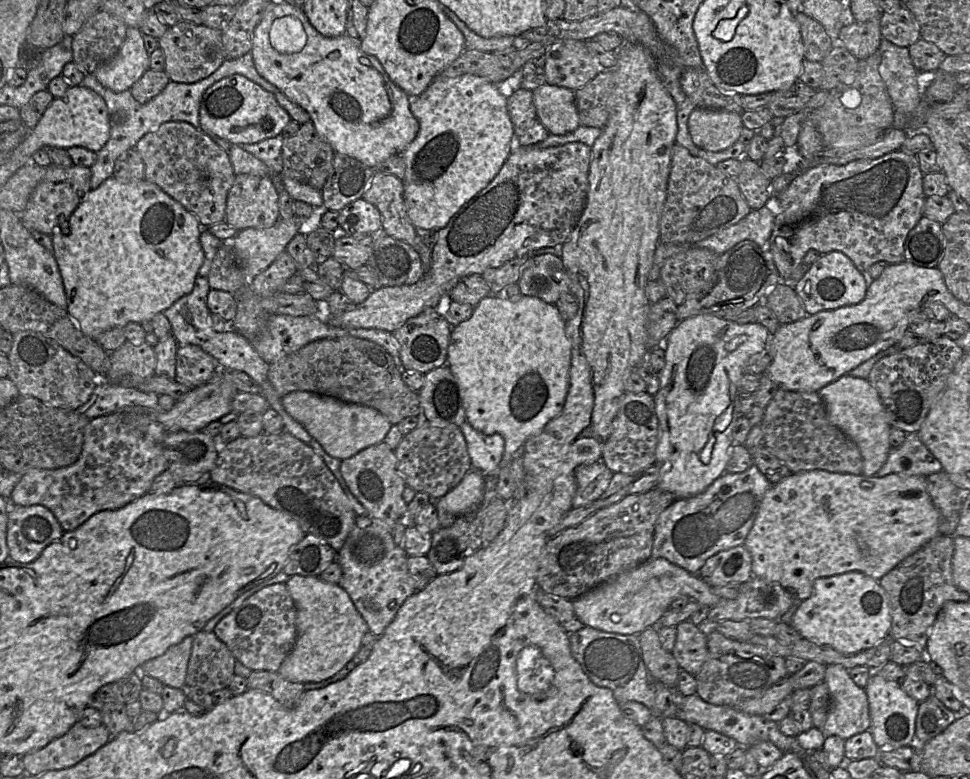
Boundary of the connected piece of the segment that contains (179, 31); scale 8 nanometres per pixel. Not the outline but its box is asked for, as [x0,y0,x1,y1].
[158,21,226,83]

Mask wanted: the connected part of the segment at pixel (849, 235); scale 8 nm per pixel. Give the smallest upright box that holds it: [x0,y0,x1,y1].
[769,150,926,282]

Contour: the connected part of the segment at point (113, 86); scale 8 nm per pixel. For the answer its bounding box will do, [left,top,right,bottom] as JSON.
[92,27,150,92]

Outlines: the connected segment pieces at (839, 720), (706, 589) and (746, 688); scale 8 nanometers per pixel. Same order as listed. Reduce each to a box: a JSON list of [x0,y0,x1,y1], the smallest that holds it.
[[821,665,871,740],[572,558,723,635],[695,630,789,707]]

